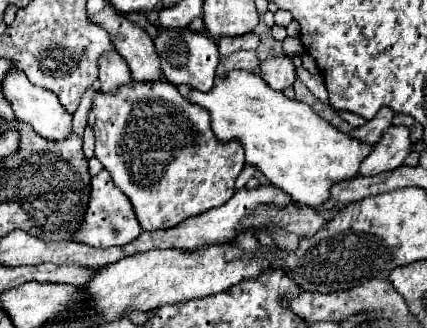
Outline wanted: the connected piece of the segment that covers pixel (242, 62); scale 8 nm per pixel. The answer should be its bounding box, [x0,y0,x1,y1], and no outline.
[216,50,258,76]

